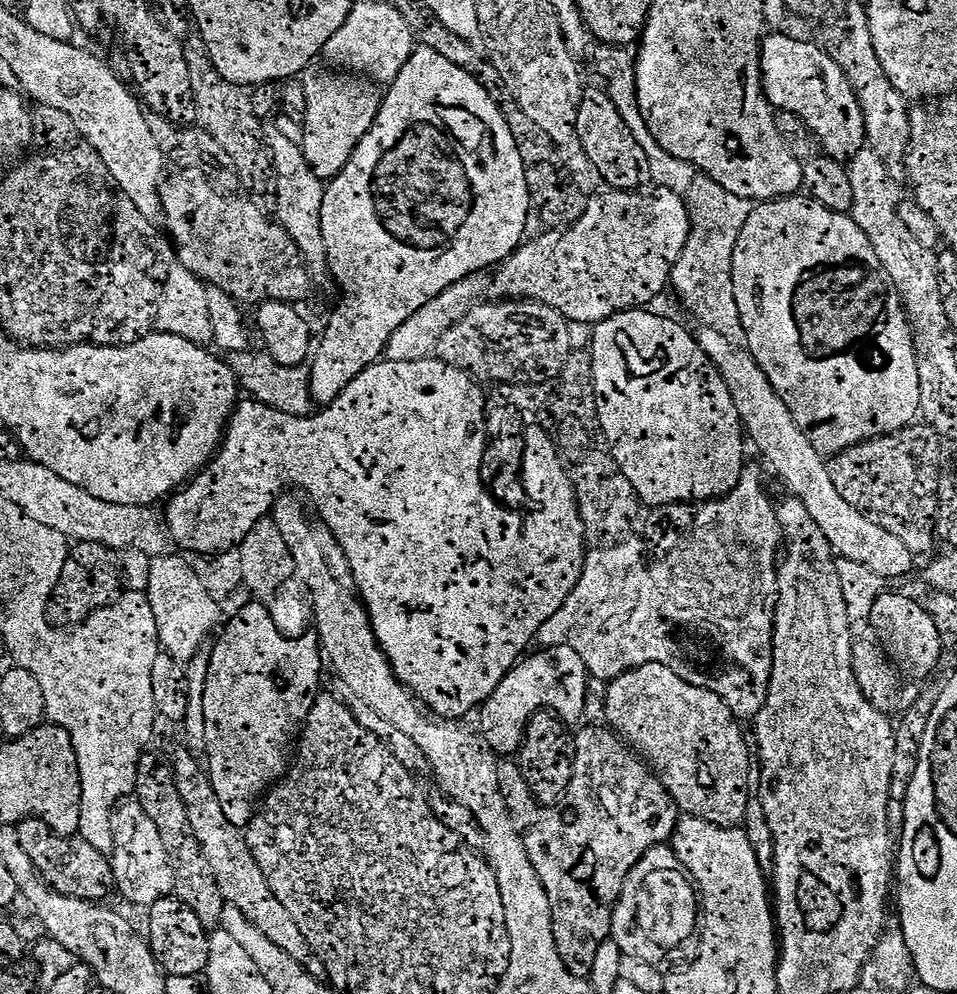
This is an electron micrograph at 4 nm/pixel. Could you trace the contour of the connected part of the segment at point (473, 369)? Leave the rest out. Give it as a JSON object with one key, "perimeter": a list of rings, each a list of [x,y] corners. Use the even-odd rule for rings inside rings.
{"perimeter":[[[496,302],[500,304],[480,304],[469,307],[465,316],[442,338],[436,346],[435,359],[461,368],[469,376],[477,381],[497,380],[507,386],[523,386],[525,384],[547,385],[560,375],[560,371],[566,366],[568,357],[574,351],[572,345],[572,332],[570,322],[558,310],[554,310],[545,304],[535,302]]]}

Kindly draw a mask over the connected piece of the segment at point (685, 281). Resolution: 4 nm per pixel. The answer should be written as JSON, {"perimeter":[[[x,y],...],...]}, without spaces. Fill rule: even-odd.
{"perimeter":[[[697,174],[694,182],[690,182],[690,190],[686,193],[688,206],[688,241],[679,260],[676,261],[671,283],[676,284],[680,296],[686,303],[696,303],[697,313],[710,316],[716,304],[716,294],[732,285],[732,259],[734,250],[724,250],[720,242],[720,198],[724,198],[724,187],[714,182],[709,176]]]}

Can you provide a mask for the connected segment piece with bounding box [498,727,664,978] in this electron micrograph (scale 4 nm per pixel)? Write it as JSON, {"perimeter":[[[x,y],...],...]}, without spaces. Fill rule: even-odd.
{"perimeter":[[[584,728],[577,734],[576,749],[571,757],[572,781],[560,807],[537,804],[515,759],[504,758],[498,763],[498,786],[502,790],[502,798],[512,819],[523,829],[524,843],[528,848],[584,848],[584,892],[582,902],[576,898],[576,904],[582,904],[586,912],[574,910],[572,918],[572,910],[552,910],[552,929],[558,954],[568,971],[581,978],[591,973],[597,943],[605,935],[606,922],[612,919],[616,898],[628,872],[647,852],[657,847],[656,836],[652,836],[652,824],[644,824],[644,808],[640,808],[640,800],[632,804],[632,796],[640,796],[640,792],[656,796],[656,788],[664,788],[663,780],[655,771],[635,751],[629,750],[615,731],[605,728]],[[592,752],[600,752],[604,768],[588,768],[588,764],[592,764]],[[584,756],[588,756],[588,764],[580,764]],[[612,780],[616,784],[616,794],[618,790],[628,792],[620,792],[616,798],[608,796],[606,792],[612,792],[608,782],[612,784]],[[624,780],[626,788],[618,788]],[[612,800],[622,804],[618,806],[618,812],[614,810]]]}

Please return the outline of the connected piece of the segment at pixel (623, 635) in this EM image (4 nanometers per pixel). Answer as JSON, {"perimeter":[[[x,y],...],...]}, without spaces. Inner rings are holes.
{"perimeter":[[[746,470],[740,475],[738,486],[733,492],[728,493],[723,498],[717,498],[705,503],[704,508],[695,513],[692,521],[691,532],[687,537],[688,544],[684,544],[676,553],[665,555],[661,564],[648,564],[644,561],[644,556],[636,548],[631,548],[624,542],[616,542],[611,546],[596,546],[585,555],[580,570],[580,578],[576,581],[576,587],[572,589],[568,600],[574,600],[574,612],[572,608],[566,610],[566,606],[572,606],[567,600],[556,611],[553,618],[568,618],[576,616],[576,620],[598,620],[598,622],[628,622],[626,628],[616,628],[616,630],[604,630],[598,632],[598,636],[614,636],[614,674],[620,676],[623,672],[629,672],[632,668],[641,668],[643,664],[661,664],[667,668],[672,668],[678,678],[682,678],[688,684],[693,684],[699,688],[705,688],[712,682],[712,668],[714,668],[714,642],[720,648],[720,668],[722,668],[722,658],[726,654],[724,648],[724,638],[722,632],[716,628],[722,628],[728,632],[732,644],[730,648],[730,658],[740,658],[742,664],[748,666],[752,672],[754,684],[758,694],[752,694],[750,698],[758,700],[760,694],[768,694],[768,683],[772,677],[772,630],[776,623],[776,570],[777,565],[772,564],[772,543],[778,540],[778,523],[774,511],[774,504],[768,501],[768,496],[764,493],[764,484],[760,481],[760,476],[752,470]],[[686,618],[692,620],[710,620],[710,624],[694,622],[694,650],[698,644],[708,644],[708,662],[710,662],[710,672],[704,676],[694,668],[688,660],[678,660],[678,652],[668,652],[668,644],[664,640],[664,634],[668,630],[666,624],[662,622],[686,622]]]}

